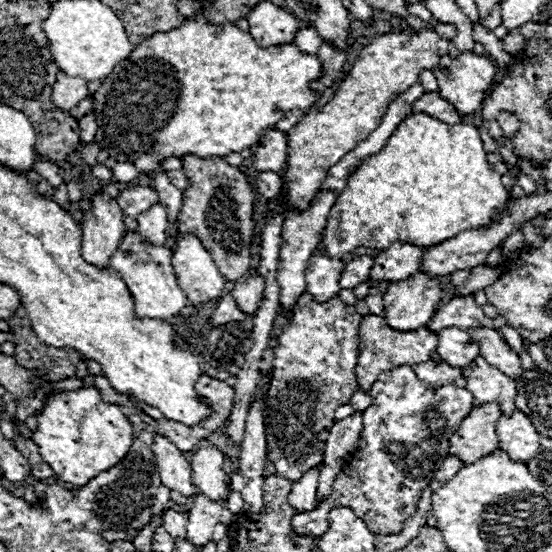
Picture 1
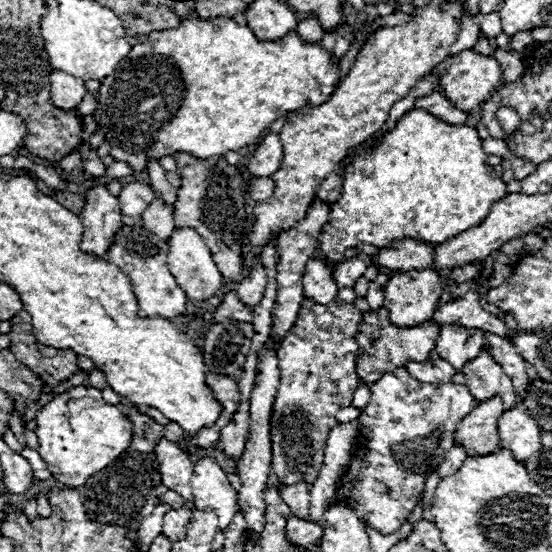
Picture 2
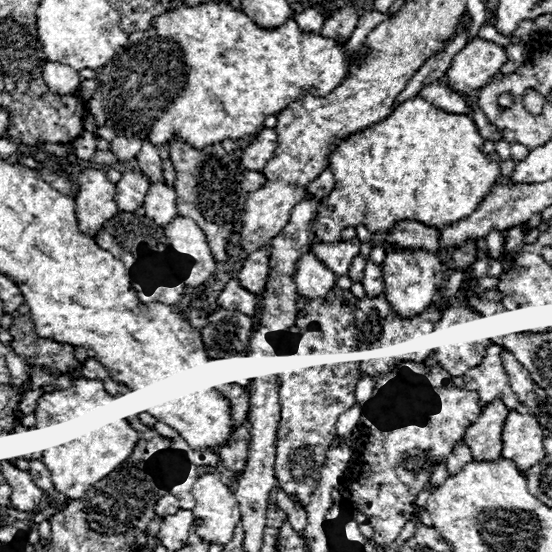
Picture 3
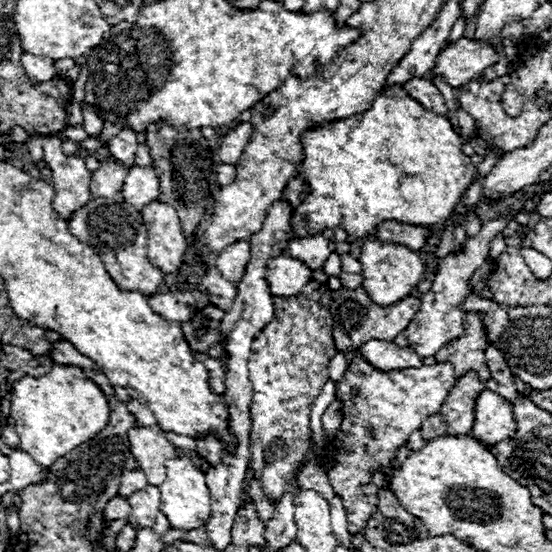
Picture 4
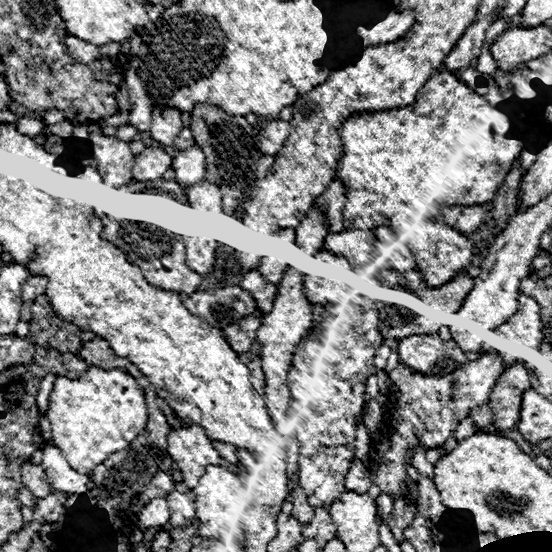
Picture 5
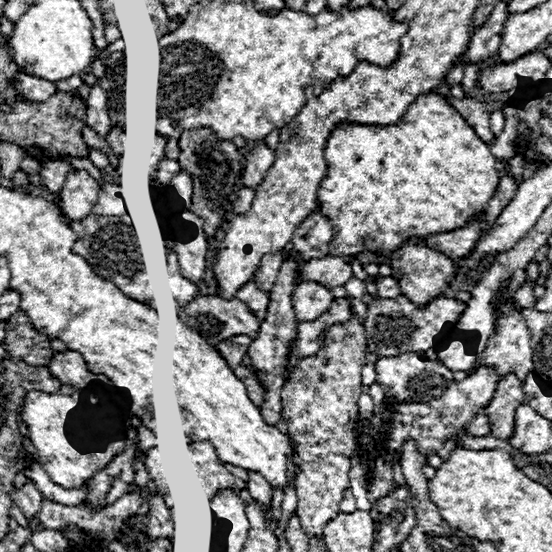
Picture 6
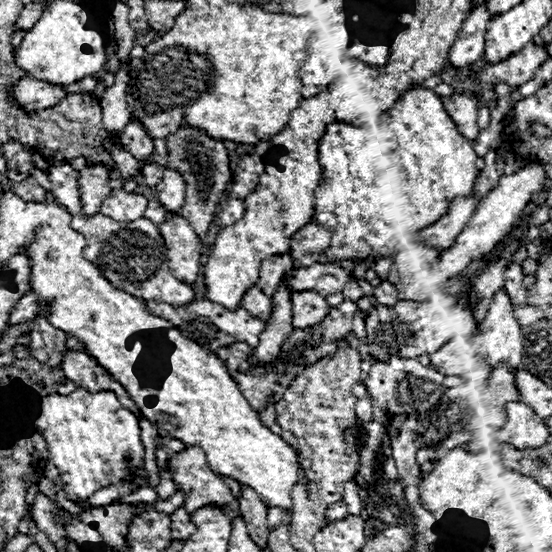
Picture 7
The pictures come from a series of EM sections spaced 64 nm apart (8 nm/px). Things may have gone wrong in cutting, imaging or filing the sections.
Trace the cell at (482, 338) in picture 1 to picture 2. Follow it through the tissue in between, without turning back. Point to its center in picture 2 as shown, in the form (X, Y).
(503, 353)

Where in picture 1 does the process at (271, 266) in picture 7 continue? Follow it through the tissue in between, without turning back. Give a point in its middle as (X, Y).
(248, 296)

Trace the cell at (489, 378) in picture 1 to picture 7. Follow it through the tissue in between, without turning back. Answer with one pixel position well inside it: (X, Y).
(500, 338)

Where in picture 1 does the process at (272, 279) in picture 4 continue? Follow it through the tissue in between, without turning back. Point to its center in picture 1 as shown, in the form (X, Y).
(324, 275)

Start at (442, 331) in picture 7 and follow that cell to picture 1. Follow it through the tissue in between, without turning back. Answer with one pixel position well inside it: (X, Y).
(382, 349)

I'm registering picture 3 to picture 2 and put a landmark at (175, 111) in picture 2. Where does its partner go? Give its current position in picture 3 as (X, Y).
(173, 100)

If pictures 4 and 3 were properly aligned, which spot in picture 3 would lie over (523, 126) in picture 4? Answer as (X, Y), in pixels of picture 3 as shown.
(542, 123)

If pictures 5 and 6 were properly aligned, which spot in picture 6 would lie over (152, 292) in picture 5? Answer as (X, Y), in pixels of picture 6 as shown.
(128, 307)

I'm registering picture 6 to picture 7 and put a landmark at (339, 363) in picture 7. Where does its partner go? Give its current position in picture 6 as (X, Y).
(341, 358)

